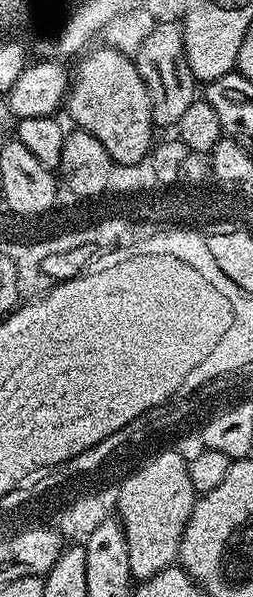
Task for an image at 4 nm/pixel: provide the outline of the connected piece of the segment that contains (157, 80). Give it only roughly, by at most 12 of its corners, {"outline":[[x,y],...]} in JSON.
{"outline":[[155,22],[134,60],[157,126],[198,97],[181,22]]}

